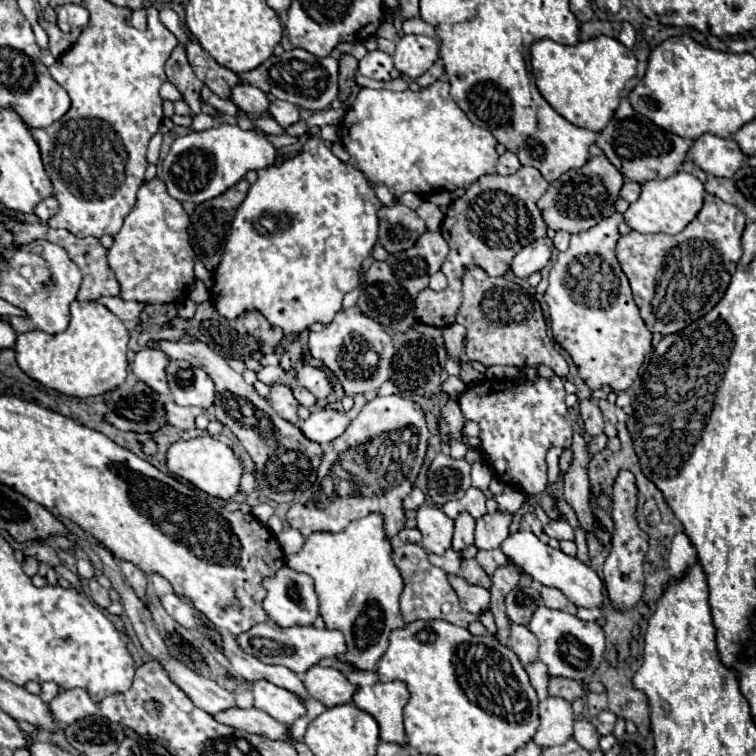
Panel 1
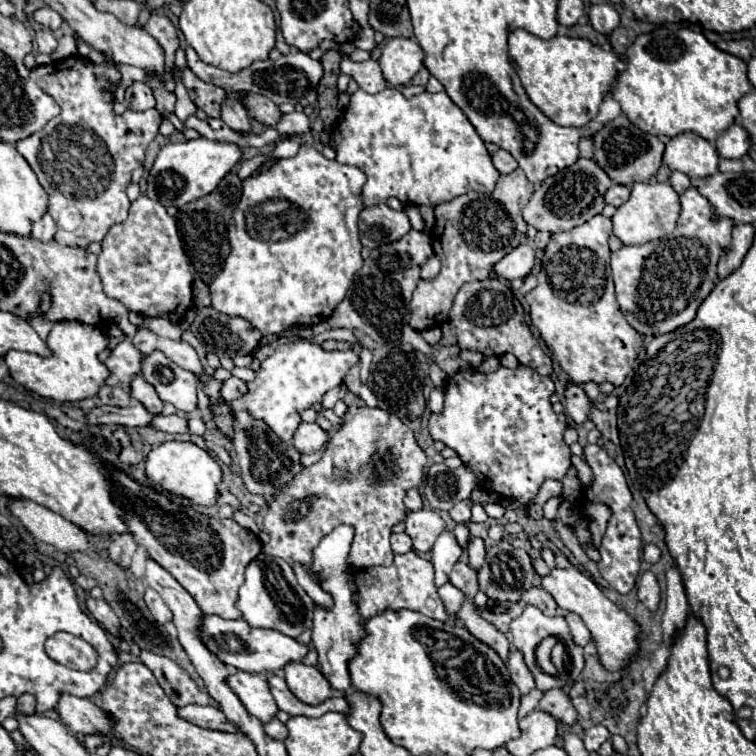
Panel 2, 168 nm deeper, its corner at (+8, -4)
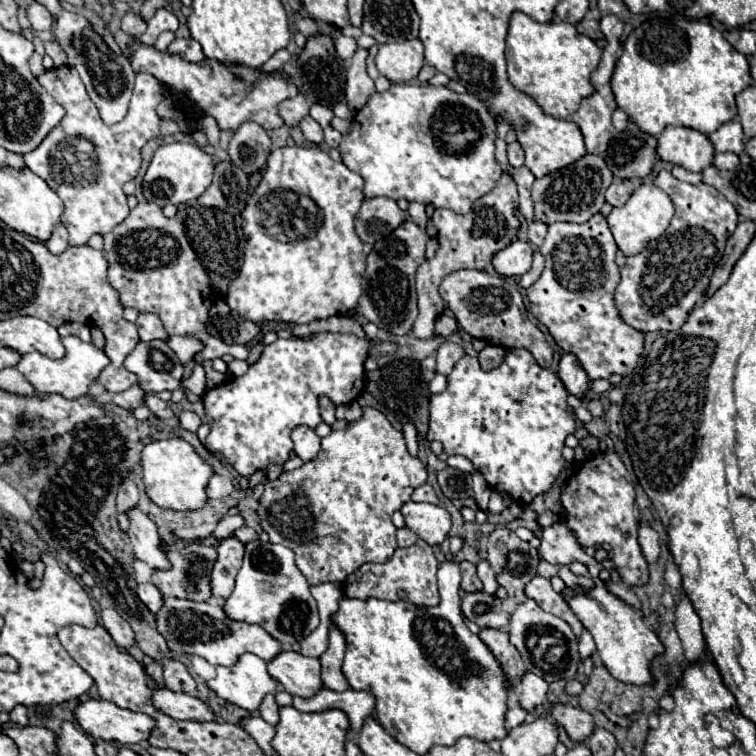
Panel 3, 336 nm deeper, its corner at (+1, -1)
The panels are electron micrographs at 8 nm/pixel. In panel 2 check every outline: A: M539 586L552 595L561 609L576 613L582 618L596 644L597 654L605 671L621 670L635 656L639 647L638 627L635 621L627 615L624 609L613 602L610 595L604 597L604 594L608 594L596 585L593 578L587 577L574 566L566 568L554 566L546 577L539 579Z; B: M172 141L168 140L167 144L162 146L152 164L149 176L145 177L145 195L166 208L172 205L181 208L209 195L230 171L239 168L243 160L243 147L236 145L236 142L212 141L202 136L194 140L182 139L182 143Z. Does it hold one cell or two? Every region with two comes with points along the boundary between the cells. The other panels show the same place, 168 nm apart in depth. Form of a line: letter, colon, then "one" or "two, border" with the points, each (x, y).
A: one
B: one

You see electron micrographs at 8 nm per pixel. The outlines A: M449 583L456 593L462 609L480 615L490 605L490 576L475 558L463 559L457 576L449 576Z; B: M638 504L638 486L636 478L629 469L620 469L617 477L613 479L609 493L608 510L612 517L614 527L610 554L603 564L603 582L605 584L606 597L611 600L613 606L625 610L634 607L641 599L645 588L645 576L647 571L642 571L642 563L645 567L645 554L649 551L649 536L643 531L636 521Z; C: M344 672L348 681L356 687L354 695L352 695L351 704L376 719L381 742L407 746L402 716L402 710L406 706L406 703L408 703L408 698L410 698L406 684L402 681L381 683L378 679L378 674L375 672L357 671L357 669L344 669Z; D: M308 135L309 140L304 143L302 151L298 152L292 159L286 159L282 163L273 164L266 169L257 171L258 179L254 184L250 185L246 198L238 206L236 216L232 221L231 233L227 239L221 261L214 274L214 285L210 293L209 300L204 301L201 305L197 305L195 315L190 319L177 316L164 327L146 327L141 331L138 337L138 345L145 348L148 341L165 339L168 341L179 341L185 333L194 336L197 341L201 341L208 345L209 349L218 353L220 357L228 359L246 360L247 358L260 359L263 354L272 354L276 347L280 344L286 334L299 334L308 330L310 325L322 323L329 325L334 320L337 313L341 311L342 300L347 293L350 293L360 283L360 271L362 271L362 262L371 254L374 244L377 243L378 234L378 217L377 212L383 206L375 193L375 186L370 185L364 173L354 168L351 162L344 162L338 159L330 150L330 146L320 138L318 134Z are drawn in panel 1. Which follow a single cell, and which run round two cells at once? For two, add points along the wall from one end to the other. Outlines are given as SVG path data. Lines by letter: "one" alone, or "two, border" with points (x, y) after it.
A: two, border (457, 576), (461, 576), (469, 582), (488, 589)
B: one
C: one
D: two, border (209, 300), (221, 315), (230, 319), (245, 311), (258, 311), (285, 334)

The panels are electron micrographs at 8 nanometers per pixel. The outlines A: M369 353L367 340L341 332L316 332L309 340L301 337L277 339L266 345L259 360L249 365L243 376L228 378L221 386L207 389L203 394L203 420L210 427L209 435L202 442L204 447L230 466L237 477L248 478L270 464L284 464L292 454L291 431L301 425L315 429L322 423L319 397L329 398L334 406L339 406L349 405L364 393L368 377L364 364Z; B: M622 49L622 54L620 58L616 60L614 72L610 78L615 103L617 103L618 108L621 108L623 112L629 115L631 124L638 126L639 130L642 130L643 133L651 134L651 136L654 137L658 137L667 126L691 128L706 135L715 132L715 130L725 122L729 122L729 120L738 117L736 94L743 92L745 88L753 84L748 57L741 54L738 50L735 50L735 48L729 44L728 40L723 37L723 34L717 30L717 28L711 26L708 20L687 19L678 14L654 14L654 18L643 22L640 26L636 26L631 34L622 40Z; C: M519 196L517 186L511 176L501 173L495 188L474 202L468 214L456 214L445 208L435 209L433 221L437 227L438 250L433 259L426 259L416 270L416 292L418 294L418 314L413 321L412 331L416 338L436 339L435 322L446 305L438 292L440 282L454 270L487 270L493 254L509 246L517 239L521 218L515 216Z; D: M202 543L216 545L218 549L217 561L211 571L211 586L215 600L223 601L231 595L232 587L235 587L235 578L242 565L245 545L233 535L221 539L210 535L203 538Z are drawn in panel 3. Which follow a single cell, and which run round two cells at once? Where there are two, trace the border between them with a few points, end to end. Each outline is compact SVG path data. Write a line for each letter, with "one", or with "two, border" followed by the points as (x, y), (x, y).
A: one
B: one
C: one
D: one

